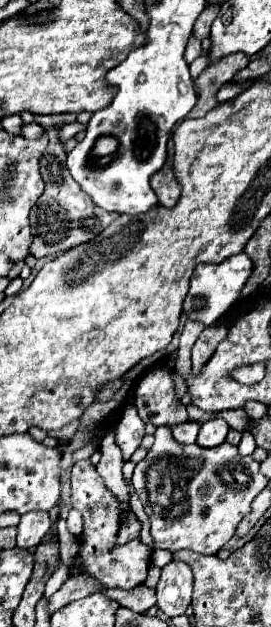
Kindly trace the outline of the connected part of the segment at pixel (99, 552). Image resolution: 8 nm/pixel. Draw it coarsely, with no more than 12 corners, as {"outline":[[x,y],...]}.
{"outline":[[90,461],[70,471],[84,517],[84,571],[102,587],[144,583],[148,547],[114,545],[118,503]]}

